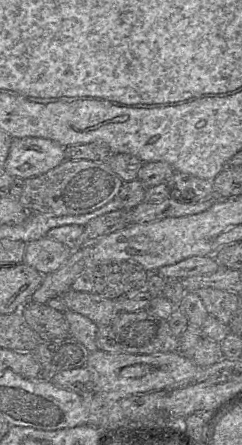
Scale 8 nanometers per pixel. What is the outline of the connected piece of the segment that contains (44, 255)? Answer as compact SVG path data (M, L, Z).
M44 236L26 243L23 262L47 275L62 267L72 253L67 245Z

